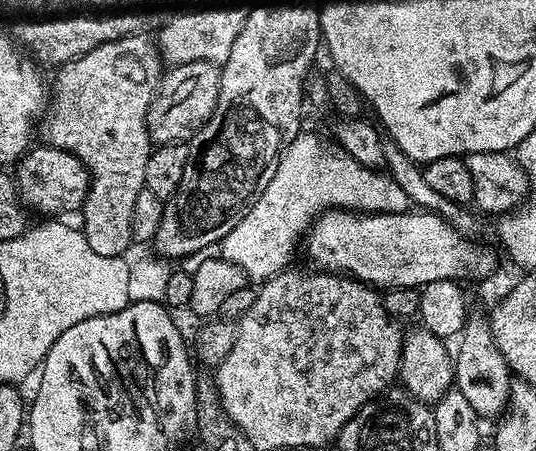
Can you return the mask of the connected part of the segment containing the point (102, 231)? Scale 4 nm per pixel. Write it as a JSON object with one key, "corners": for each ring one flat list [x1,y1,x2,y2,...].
{"corners":[[136,34,110,40,93,51,62,65,49,92,49,107,41,120,41,136,52,148,60,148,76,156,91,175,91,189,81,209,81,231,89,242,89,250,102,256,123,256,131,244,137,194,145,182,145,166,151,157,151,135,147,133,147,111,155,100,155,93,165,75,157,44,150,35]]}

